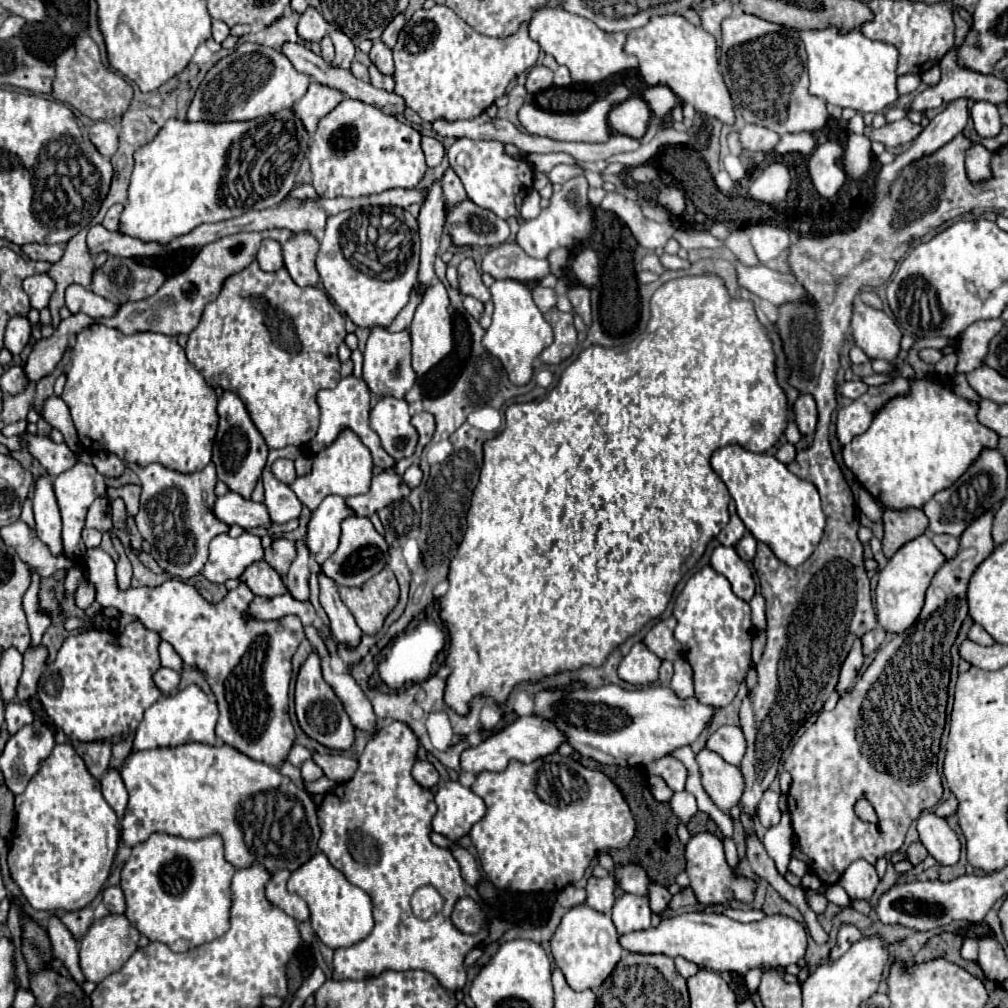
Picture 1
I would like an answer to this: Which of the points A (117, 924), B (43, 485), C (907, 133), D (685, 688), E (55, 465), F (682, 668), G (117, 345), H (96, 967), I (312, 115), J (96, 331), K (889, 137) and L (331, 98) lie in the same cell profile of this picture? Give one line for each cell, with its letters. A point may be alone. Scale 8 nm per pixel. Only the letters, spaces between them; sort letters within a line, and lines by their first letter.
A H
B
C K
D F
E
G J
I L

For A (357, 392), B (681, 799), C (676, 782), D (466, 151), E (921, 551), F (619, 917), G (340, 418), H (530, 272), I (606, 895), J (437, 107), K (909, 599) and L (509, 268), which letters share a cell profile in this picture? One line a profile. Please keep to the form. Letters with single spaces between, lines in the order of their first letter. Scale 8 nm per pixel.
A G
B
C
D
E K
F
H L
I
J

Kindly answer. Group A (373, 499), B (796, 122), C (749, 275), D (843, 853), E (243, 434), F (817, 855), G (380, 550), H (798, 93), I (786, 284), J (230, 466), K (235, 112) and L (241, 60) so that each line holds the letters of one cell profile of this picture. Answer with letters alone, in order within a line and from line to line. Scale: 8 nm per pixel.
A
B H
C I
D F
E J
G
K L

